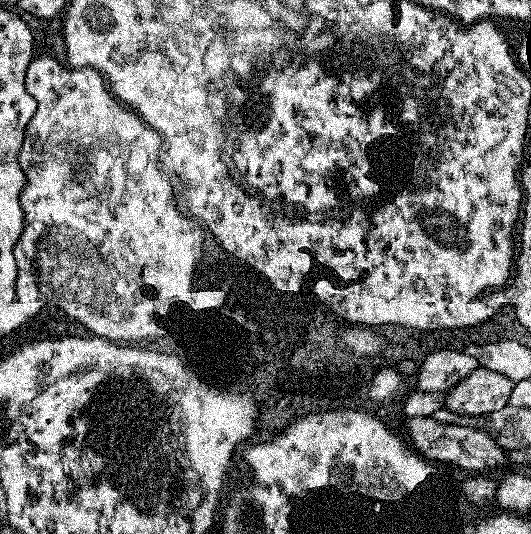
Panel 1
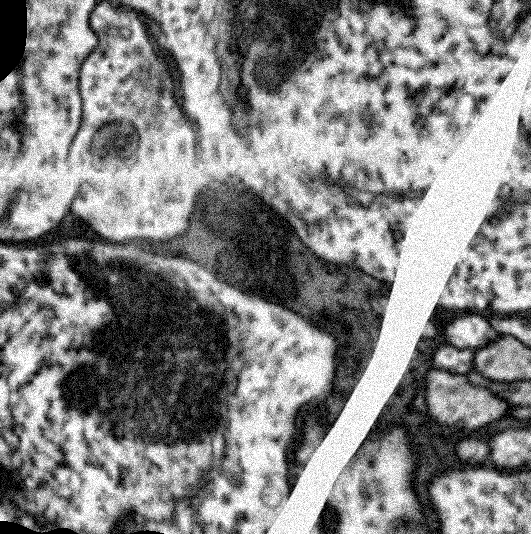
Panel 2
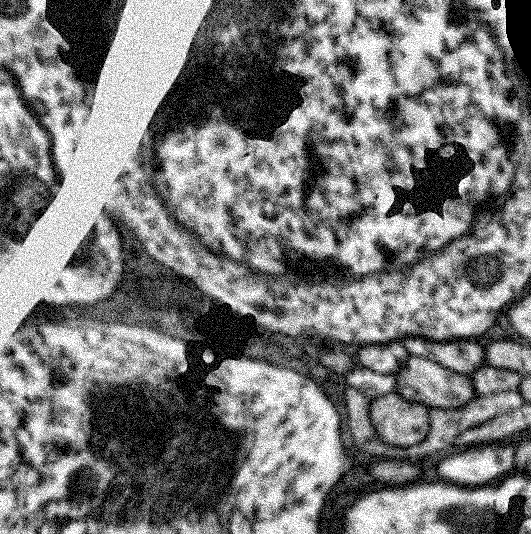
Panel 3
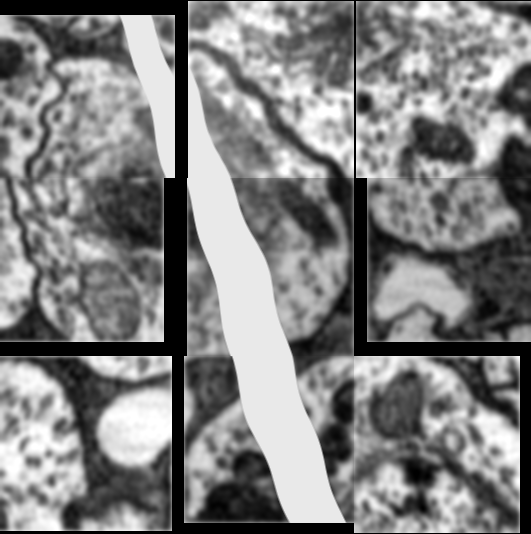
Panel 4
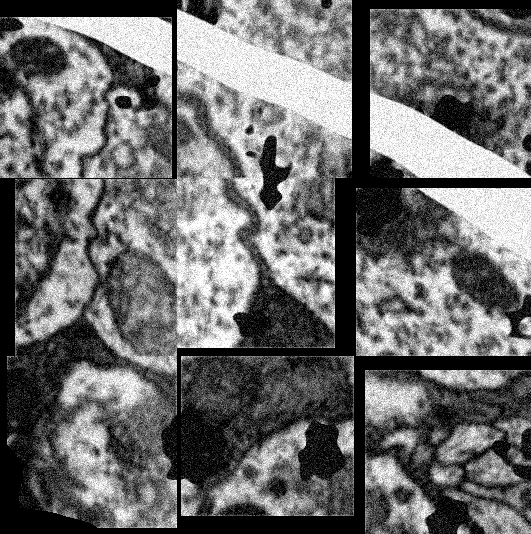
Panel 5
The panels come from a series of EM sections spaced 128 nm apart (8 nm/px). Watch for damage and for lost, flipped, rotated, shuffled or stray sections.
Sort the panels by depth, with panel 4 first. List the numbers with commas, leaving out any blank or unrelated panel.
4, 5, 1, 2, 3

